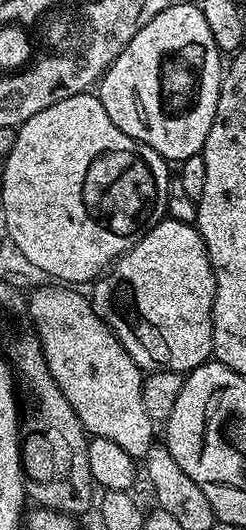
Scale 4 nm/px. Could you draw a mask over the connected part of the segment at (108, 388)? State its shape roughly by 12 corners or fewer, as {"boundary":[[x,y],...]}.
{"boundary":[[69,285],[28,296],[51,377],[90,436],[144,460],[143,372]]}

